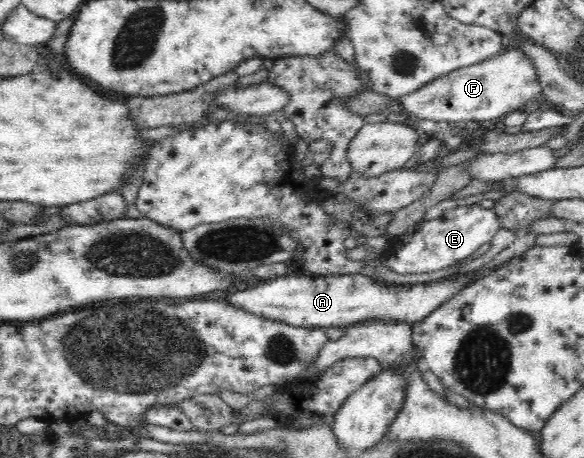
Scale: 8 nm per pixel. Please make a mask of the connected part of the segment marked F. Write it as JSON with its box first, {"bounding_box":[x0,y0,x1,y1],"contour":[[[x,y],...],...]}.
{"bounding_box":[399,48,543,123],"contour":[[[521,48],[502,50],[482,63],[443,75],[417,91],[399,97],[400,105],[411,115],[439,123],[493,121],[511,111],[522,110],[529,101],[543,99],[542,84],[533,60]]]}

